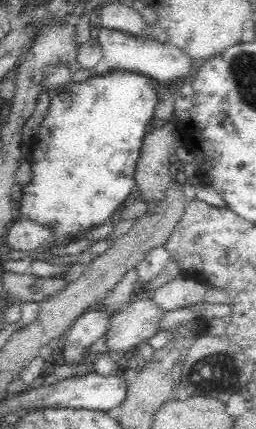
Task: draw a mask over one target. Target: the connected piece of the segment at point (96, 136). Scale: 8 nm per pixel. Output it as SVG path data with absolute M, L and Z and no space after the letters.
M114 70L110 71L108 75L92 77L81 83L70 81L68 85L62 86L59 90L48 91L50 98L48 111L44 116L38 133L32 137L31 142L27 146L28 160L31 163L33 176L31 177L30 183L21 189L19 210L16 212L18 217L36 221L38 225L42 225L48 228L50 232L54 232L50 243L44 245L46 248L50 246L62 247L62 245L74 243L74 241L78 241L90 230L107 224L112 215L116 213L116 209L118 209L118 207L126 201L128 195L136 189L135 171L138 158L140 157L140 148L142 147L144 136L150 129L146 128L146 126L150 123L150 119L154 117L154 107L156 107L159 99L158 87L156 87L156 85L158 85L158 87L160 86L160 84L156 84L154 80L144 75Z

